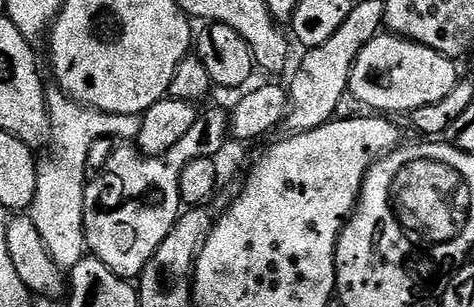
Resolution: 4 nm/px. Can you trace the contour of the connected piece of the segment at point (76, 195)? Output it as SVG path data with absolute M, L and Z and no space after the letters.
M53 89L45 96L47 109L49 110L49 124L51 125L51 152L46 159L42 158L37 165L37 184L35 185L35 201L28 209L28 215L35 221L35 229L39 229L39 237L43 237L43 245L51 253L51 257L57 264L66 269L79 265L81 259L86 258L87 248L85 245L85 185L87 174L85 166L89 163L89 154L93 146L100 139L121 139L117 141L136 140L141 128L141 116L139 115L112 115L96 111L94 107L85 107L70 99L64 91Z

